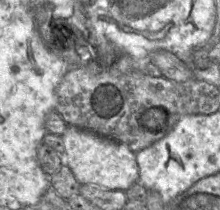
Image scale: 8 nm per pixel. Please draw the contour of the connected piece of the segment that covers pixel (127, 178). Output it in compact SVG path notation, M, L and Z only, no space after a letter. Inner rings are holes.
M69 125L61 135L64 142L63 160L81 184L97 185L126 191L139 181L136 153L123 143Z

